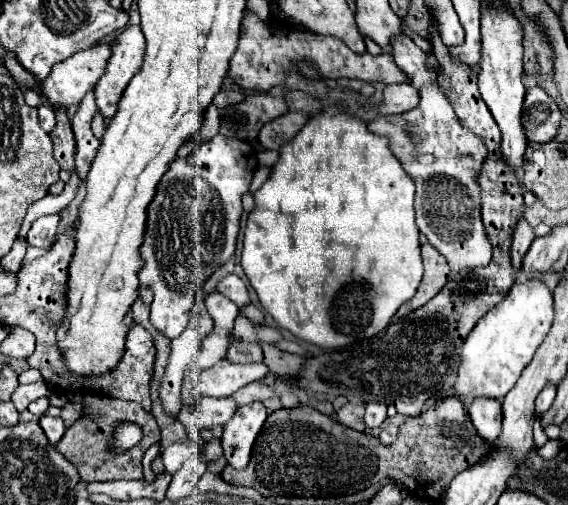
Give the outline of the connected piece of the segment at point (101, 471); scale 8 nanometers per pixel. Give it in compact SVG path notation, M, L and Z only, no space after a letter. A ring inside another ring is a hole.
M101 394L85 396L85 406L87 408L85 408L83 418L79 422L75 422L71 428L67 428L63 438L55 444L57 452L63 454L71 464L75 464L79 468L83 482L105 482L105 480L121 480L121 478L123 480L139 480L139 478L143 478L143 468L141 468L143 454L147 452L149 446L157 444L161 438L159 426L153 420L153 416L149 412L145 412L137 402L107 398ZM121 420L133 420L135 424L139 424L143 430L143 438L135 448L129 448L123 454L109 454L109 434L113 432L113 428Z

